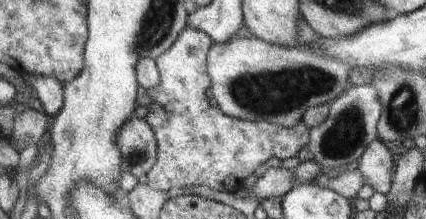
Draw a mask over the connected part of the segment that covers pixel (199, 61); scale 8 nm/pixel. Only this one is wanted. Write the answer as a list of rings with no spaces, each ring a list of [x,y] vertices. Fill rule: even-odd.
[[[189,26],[179,36],[174,46],[155,60],[161,73],[161,84],[151,88],[146,93],[151,98],[149,112],[145,122],[155,131],[158,140],[158,157],[155,166],[149,171],[148,179],[165,192],[173,188],[193,188],[193,186],[208,186],[212,190],[235,194],[243,186],[253,172],[271,158],[285,160],[298,156],[299,150],[309,146],[311,129],[301,120],[295,128],[283,128],[270,122],[255,122],[233,118],[218,107],[213,108],[207,101],[207,90],[211,88],[211,78],[208,68],[208,54],[214,40],[204,30]]]

